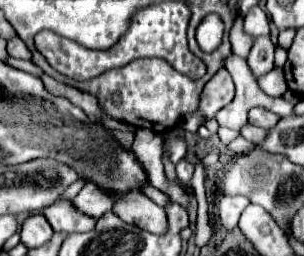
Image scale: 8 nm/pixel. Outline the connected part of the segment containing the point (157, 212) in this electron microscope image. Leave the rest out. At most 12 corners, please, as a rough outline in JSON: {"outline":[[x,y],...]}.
{"outline":[[142,192],[124,194],[112,212],[152,234],[164,234],[164,208]]}

